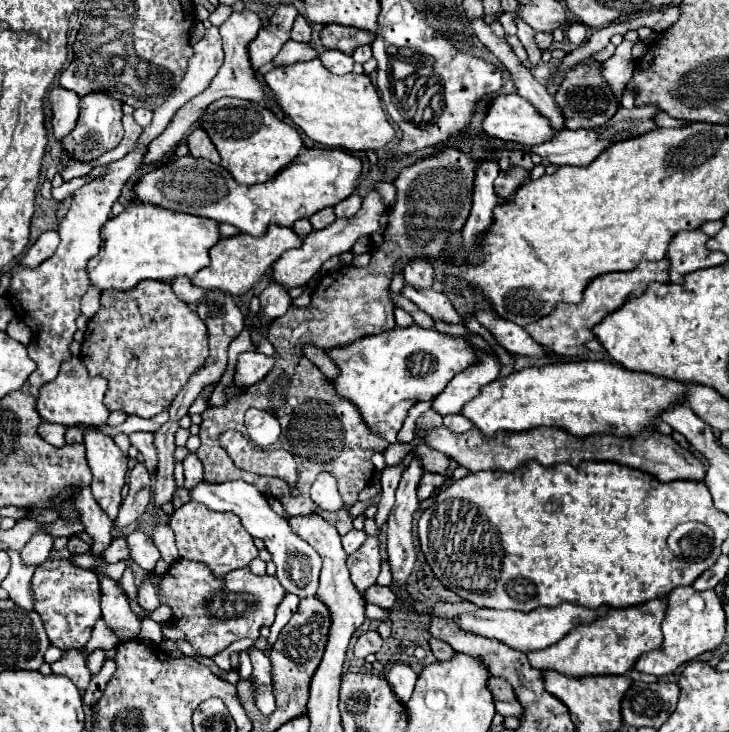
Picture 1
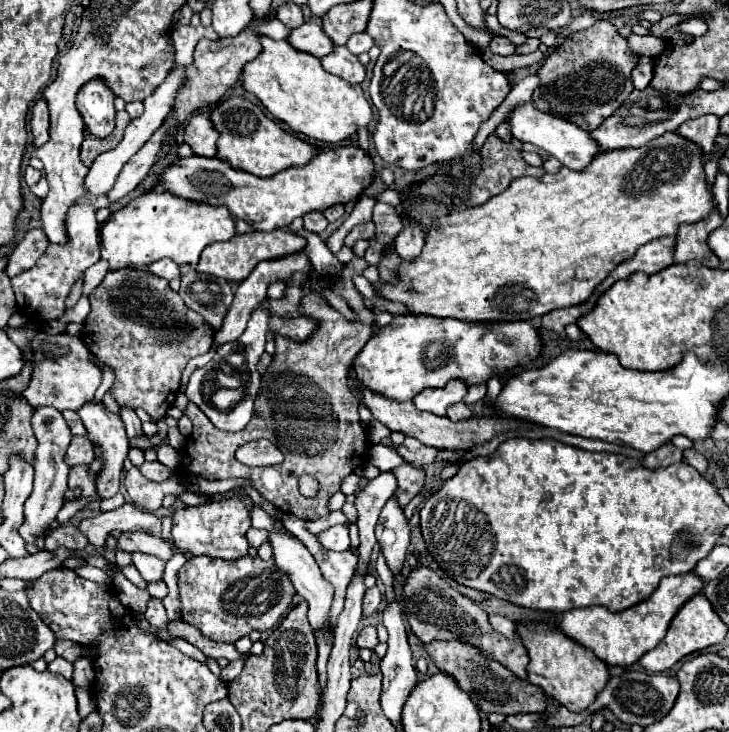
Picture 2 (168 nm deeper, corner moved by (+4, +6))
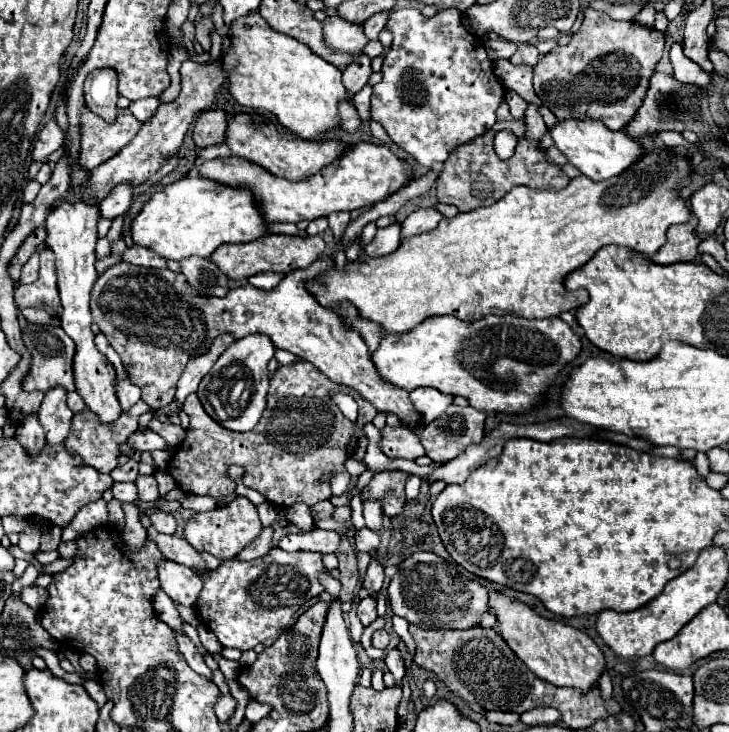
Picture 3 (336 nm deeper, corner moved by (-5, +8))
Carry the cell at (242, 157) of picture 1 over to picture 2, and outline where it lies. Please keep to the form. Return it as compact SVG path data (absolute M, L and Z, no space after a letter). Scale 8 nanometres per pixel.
M230 97L220 101L212 113L210 121L220 133L218 137L218 157L230 163L234 169L248 171L256 177L270 177L288 167L300 167L308 163L316 149L302 141L300 137L284 131L276 121L272 121L258 103L252 103L246 97Z

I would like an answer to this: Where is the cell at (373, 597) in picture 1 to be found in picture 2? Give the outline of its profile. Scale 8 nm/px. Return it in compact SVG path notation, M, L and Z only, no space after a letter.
M370 587L364 595L364 605L362 605L364 607L364 617L370 617L378 609L380 603L382 603L382 593L378 591L378 587Z

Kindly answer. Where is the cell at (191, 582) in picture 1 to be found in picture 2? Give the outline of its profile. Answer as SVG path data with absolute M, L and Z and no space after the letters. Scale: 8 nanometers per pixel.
M208 555L192 557L184 563L184 571L178 571L178 591L182 603L180 617L200 629L208 639L224 643L234 643L254 629L268 631L278 625L288 615L294 595L288 577L276 569L274 561L262 561L250 555L236 561Z

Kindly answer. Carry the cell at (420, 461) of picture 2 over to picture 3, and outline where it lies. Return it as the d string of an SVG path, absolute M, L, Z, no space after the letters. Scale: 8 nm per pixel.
M385 425L381 429L379 449L391 459L401 457L401 459L415 461L417 457L425 455L423 445L419 443L419 439L413 431L403 429L403 427L389 427L389 425Z

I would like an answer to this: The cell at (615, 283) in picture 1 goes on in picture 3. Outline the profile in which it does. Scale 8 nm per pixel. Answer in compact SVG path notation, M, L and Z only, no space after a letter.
M693 213L685 225L669 227L667 243L651 257L651 261L659 265L671 265L677 261L693 261L699 255L697 245L703 241L703 237L697 237L695 227L697 227L697 217Z

